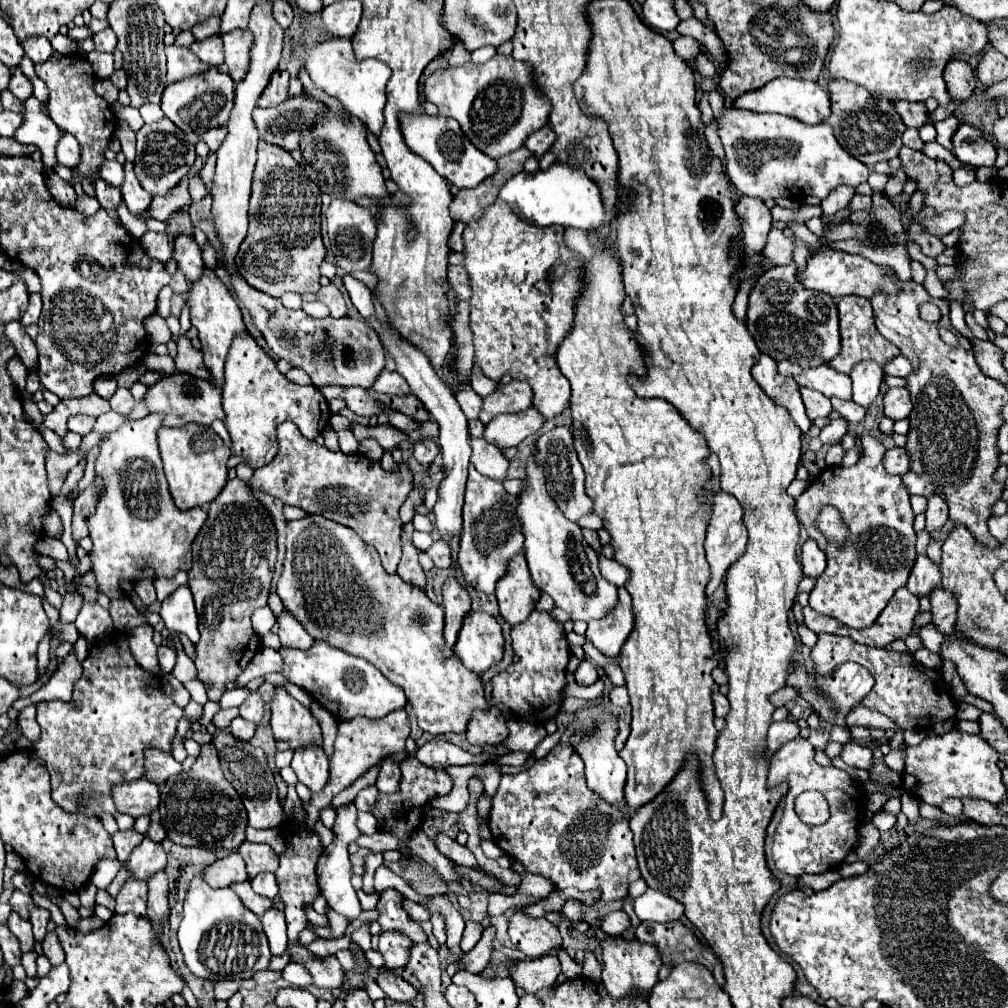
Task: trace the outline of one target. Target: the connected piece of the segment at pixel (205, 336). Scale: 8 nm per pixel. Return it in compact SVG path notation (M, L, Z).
M207 267L203 271L203 275L197 281L193 281L193 285L187 293L187 303L191 305L191 325L197 327L197 331L199 331L205 365L209 367L209 371L213 375L213 383L221 385L223 383L223 365L225 365L225 357L231 347L231 341L233 341L235 333L245 329L241 311L239 311L235 299L231 297L227 285L217 277L215 271L211 271Z

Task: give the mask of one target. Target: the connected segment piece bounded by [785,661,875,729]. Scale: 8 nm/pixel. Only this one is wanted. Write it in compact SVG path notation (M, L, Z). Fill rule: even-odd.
M797 661L789 667L789 675L787 675L787 687L793 687L799 697L803 697L811 709L815 711L815 715L831 725L839 725L839 727L847 727L845 723L845 717L849 715L851 709L855 709L863 697L873 689L873 683L871 681L871 673L867 673L867 669L863 669L861 665L855 665L855 663L843 663L839 665L831 675L827 677L821 677L817 673L809 673L805 667L797 667Z

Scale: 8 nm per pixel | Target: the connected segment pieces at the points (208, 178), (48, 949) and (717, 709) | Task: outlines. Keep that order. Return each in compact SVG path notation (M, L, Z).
M210 152L208 156L207 163L204 165L201 170L201 179L206 187L212 187L212 181L215 173L215 165L216 165L216 152Z
M47 933L47 937L43 939L43 953L47 955L47 959L51 961L51 965L61 965L65 961L65 953L63 953L63 947L57 939L55 933Z
M719 691L713 693L712 702L715 716L724 718L729 713L729 701L727 701L727 697L723 693L719 693Z

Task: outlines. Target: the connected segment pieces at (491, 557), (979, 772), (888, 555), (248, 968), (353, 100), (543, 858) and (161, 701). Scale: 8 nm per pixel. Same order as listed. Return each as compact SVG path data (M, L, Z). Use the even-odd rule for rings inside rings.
M469 465L469 479L463 505L463 537L457 557L465 581L477 591L493 593L495 583L507 573L509 561L521 551L523 533L515 513L515 497L503 489L501 481L483 477L473 465Z
M961 731L927 735L917 747L907 747L903 785L907 791L915 793L917 799L927 801L929 805L941 805L947 797L979 797L993 805L1001 805L1007 801L1007 791L997 761L999 753L979 735Z
M863 435L863 449L865 455L857 465L849 469L841 465L823 469L795 505L801 525L827 555L827 567L809 593L809 605L817 613L833 617L855 629L873 625L875 617L879 617L879 613L887 607L893 593L905 587L917 557L917 535L913 529L915 513L909 505L909 491L901 477L889 475L883 469L885 447L875 437ZM825 505L831 505L841 513L851 533L845 545L835 547L825 535L813 535L813 519Z
M203 873L193 877L189 897L185 897L183 919L179 925L179 945L191 973L209 981L251 979L257 971L267 969L271 961L261 919L251 913L229 887L209 887Z
M329 39L315 47L305 47L293 43L293 55L301 59L307 67L313 83L327 95L341 101L341 105L355 117L359 117L367 129L379 137L384 125L383 110L387 102L386 85L389 80L389 67L377 59L357 61L353 53L351 39Z
M555 745L551 753L543 759L537 759L531 769L501 777L489 813L489 829L493 833L493 841L505 851L505 855L521 861L529 873L547 877L557 889L577 887L579 891L591 891L599 887L603 893L593 905L595 911L599 911L607 901L623 899L629 891L629 885L641 877L627 817L615 805L603 801L587 787L583 759L571 745Z
M115 631L115 633L117 633L117 635L109 635L109 637L101 639L101 641L97 641L97 643L89 649L89 655L85 657L85 661L81 663L83 675L81 675L81 679L79 679L79 681L75 683L75 687L73 687L73 703L79 703L79 705L81 705L79 711L75 711L73 703L63 703L63 701L43 701L43 703L37 705L37 723L41 725L41 741L33 745L33 747L35 747L35 755L37 755L39 759L43 759L43 761L47 763L47 769L51 771L53 801L55 801L57 805L61 805L61 807L63 807L65 811L69 811L69 813L87 813L87 815L95 815L95 817L99 817L101 813L111 813L111 815L115 815L117 811L115 811L115 803L113 803L113 799L111 799L111 787L113 787L115 783L119 783L119 781L135 781L135 779L139 779L139 777L143 775L143 749L157 747L157 749L163 749L163 751L171 751L171 743L157 743L157 741L159 741L159 737L171 737L171 739L173 739L173 735L175 735L175 731L177 731L177 721L179 721L181 715L183 715L183 709L177 707L177 705L173 703L173 699L163 693L163 681L161 681L161 677L153 675L151 671L141 669L139 663L133 659L131 649L129 649L129 641L127 641L127 633L123 633L123 631Z

